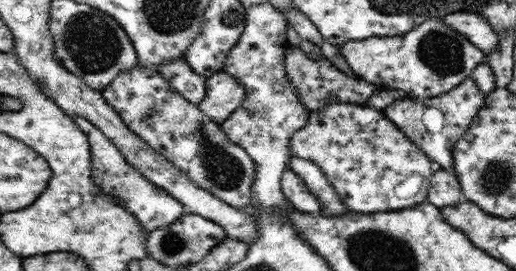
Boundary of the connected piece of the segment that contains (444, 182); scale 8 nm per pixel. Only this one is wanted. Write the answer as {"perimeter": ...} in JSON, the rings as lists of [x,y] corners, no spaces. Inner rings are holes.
{"perimeter":[[[441,168],[432,173],[427,198],[438,208],[459,204],[461,184],[453,169]]]}

